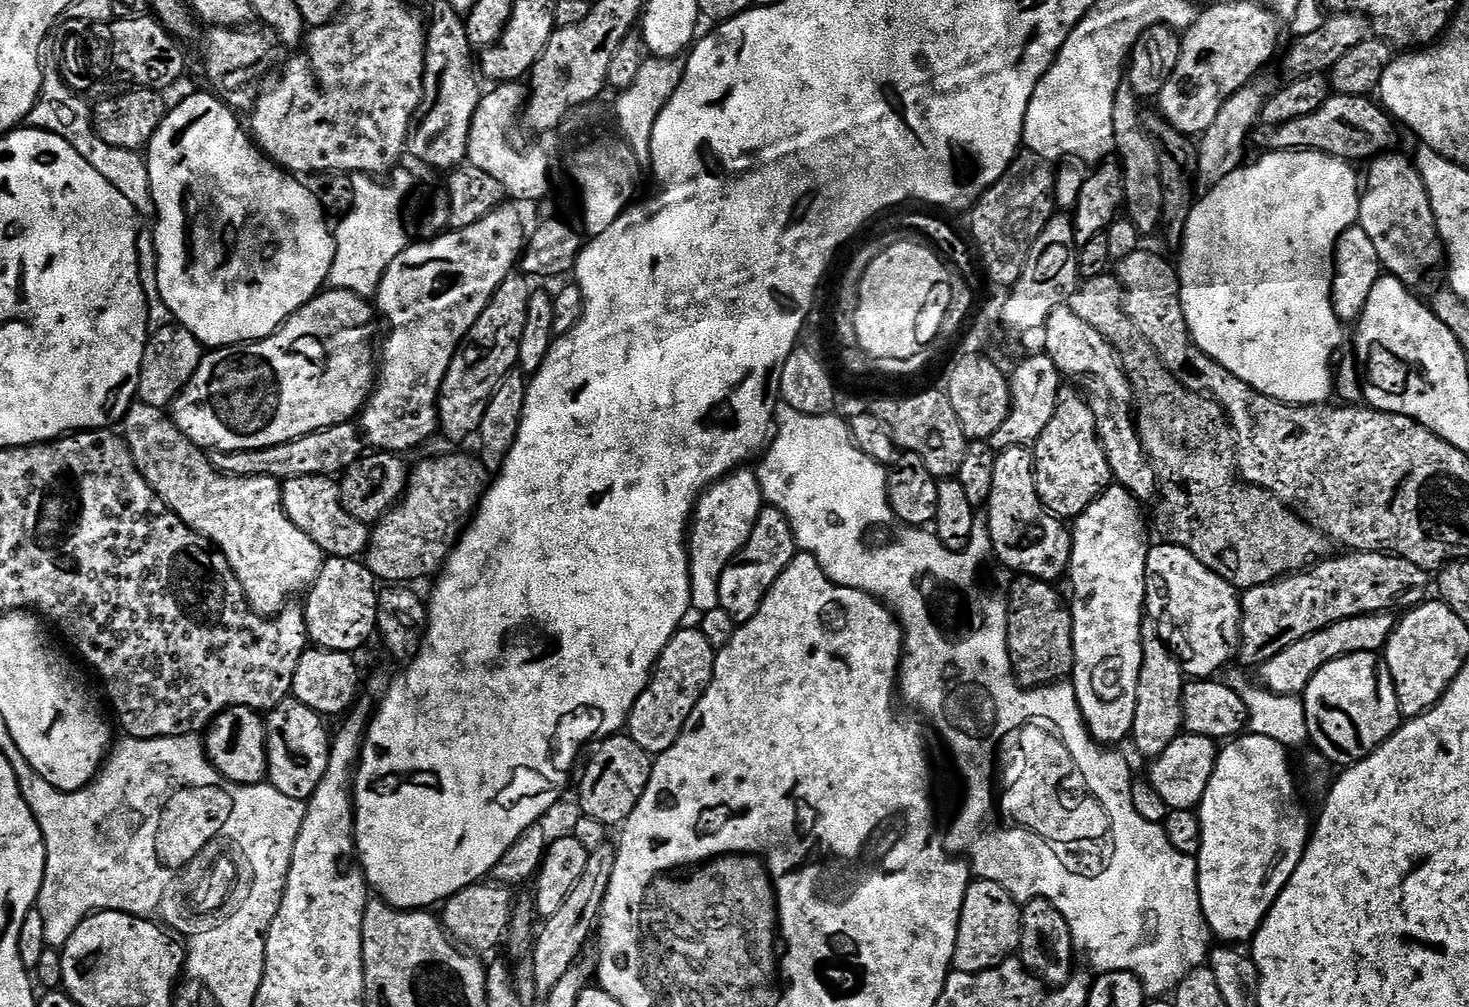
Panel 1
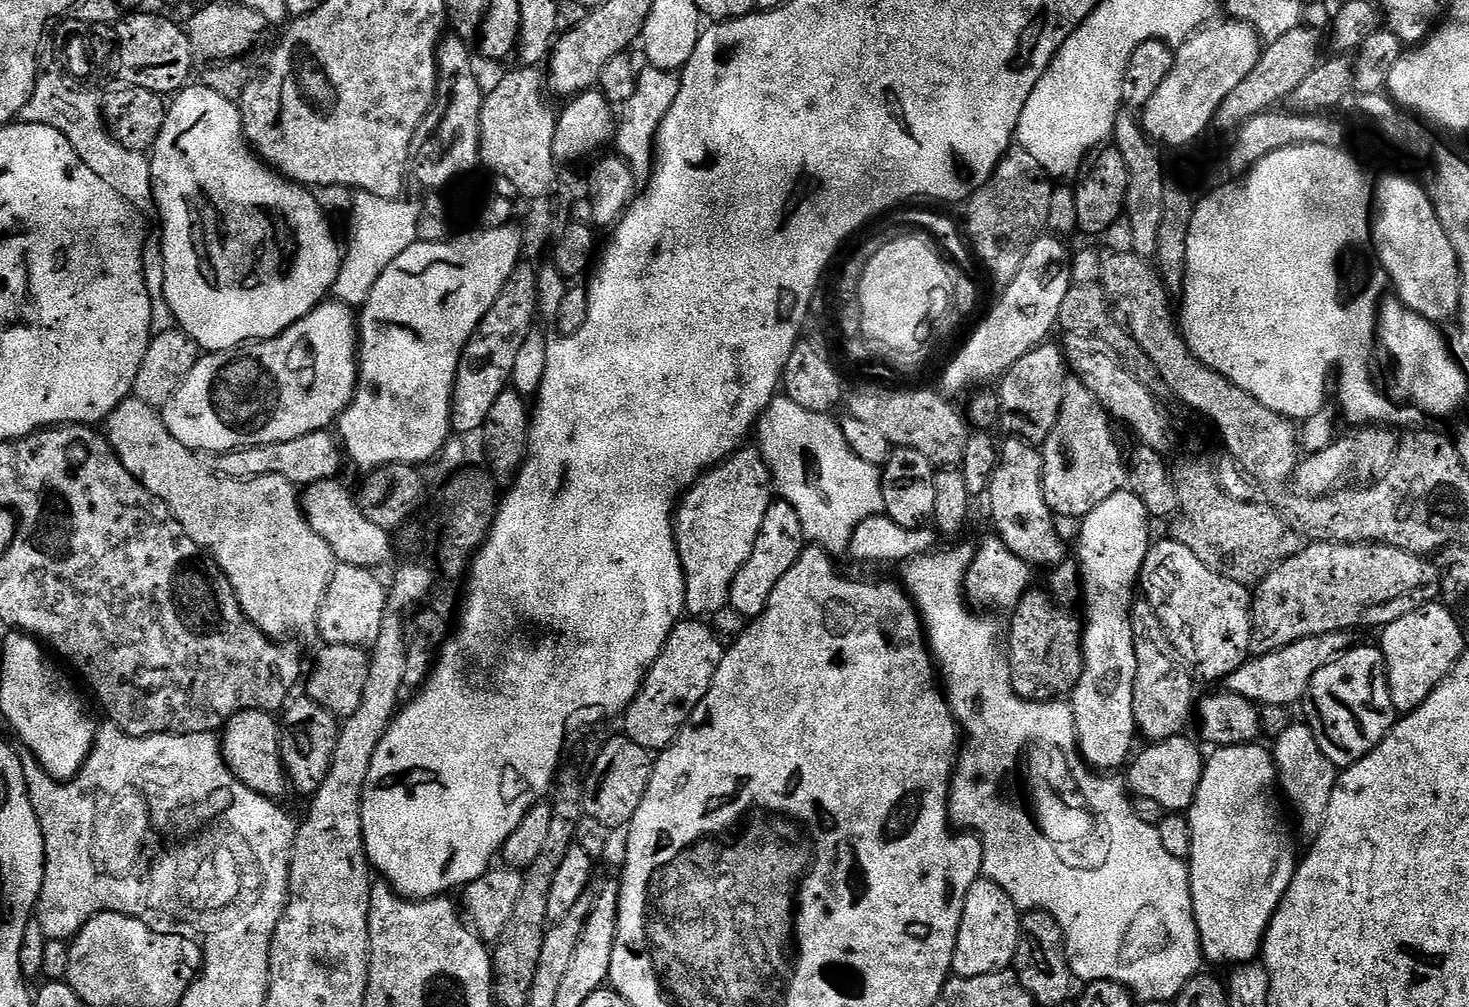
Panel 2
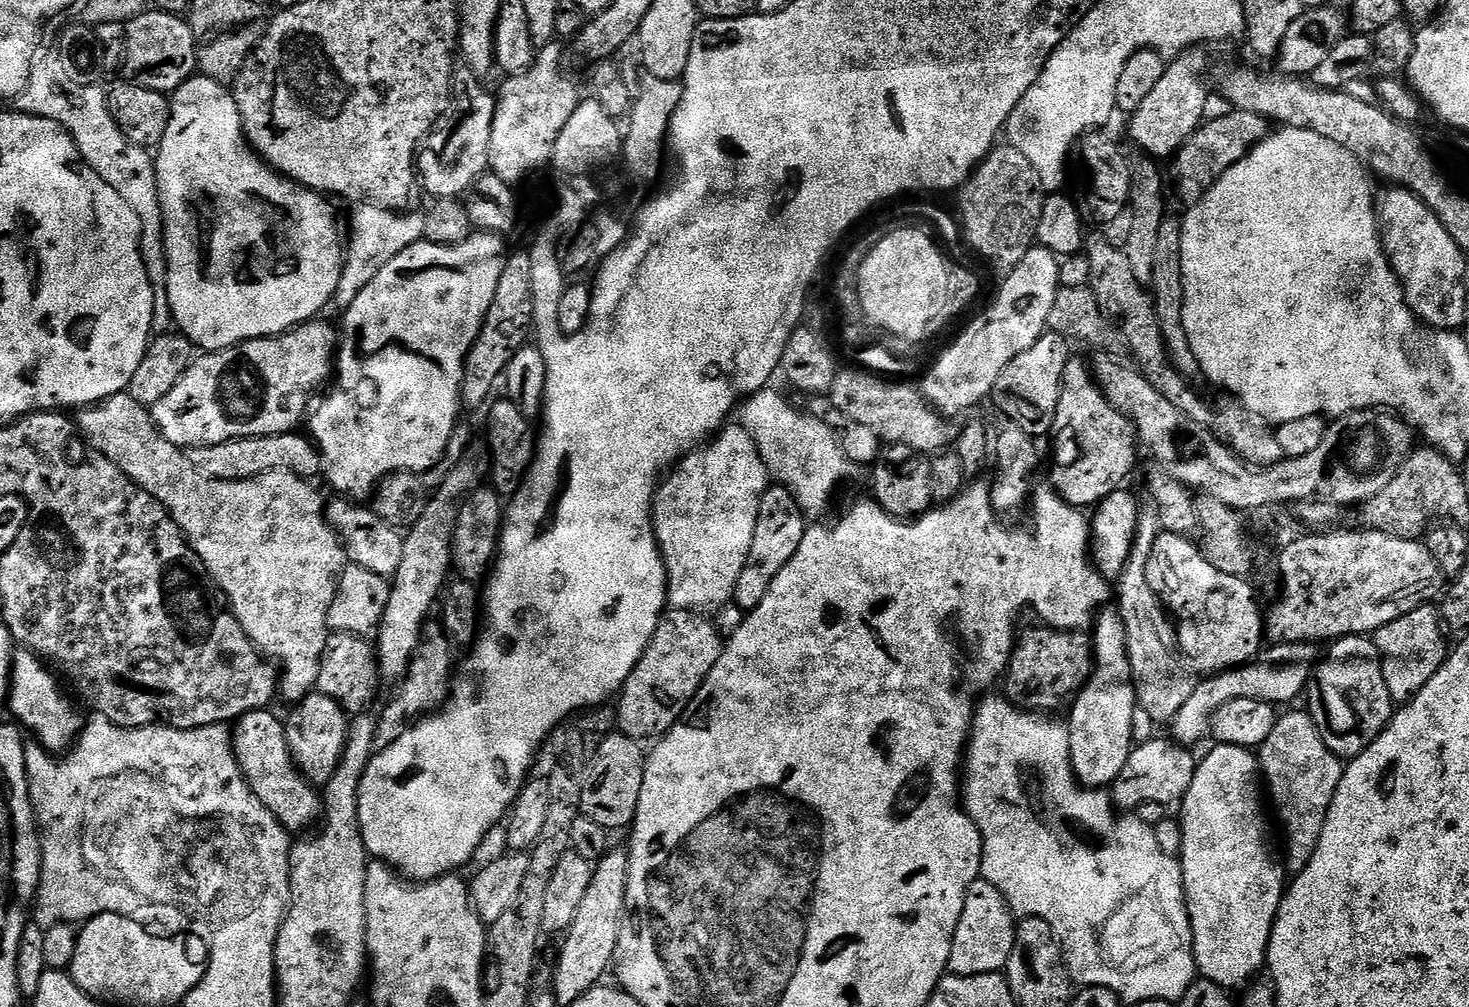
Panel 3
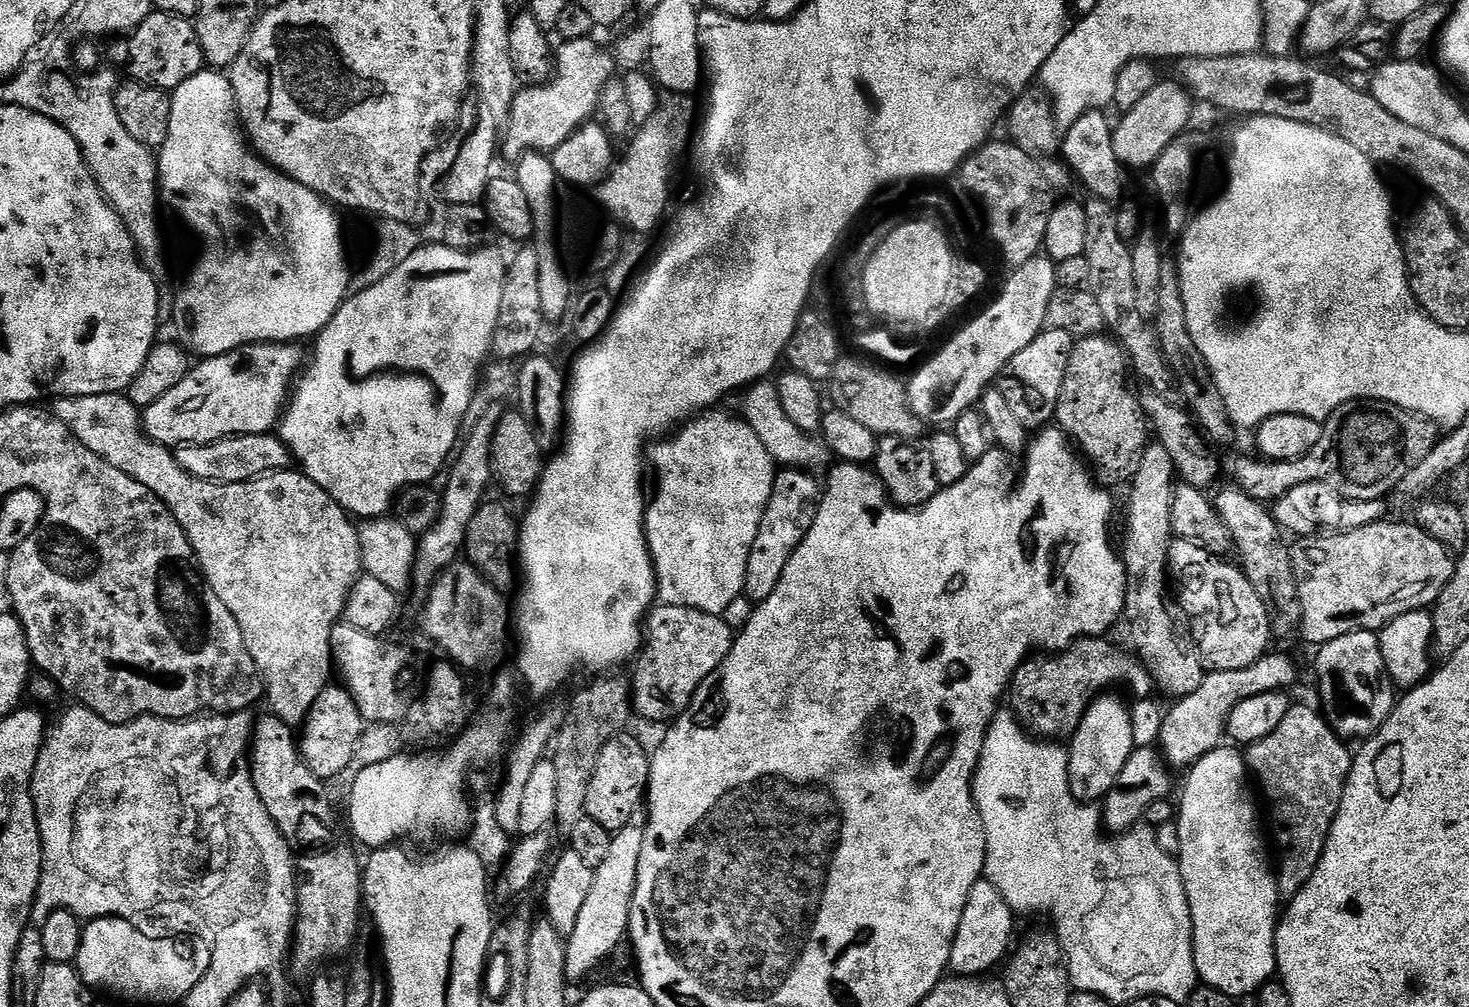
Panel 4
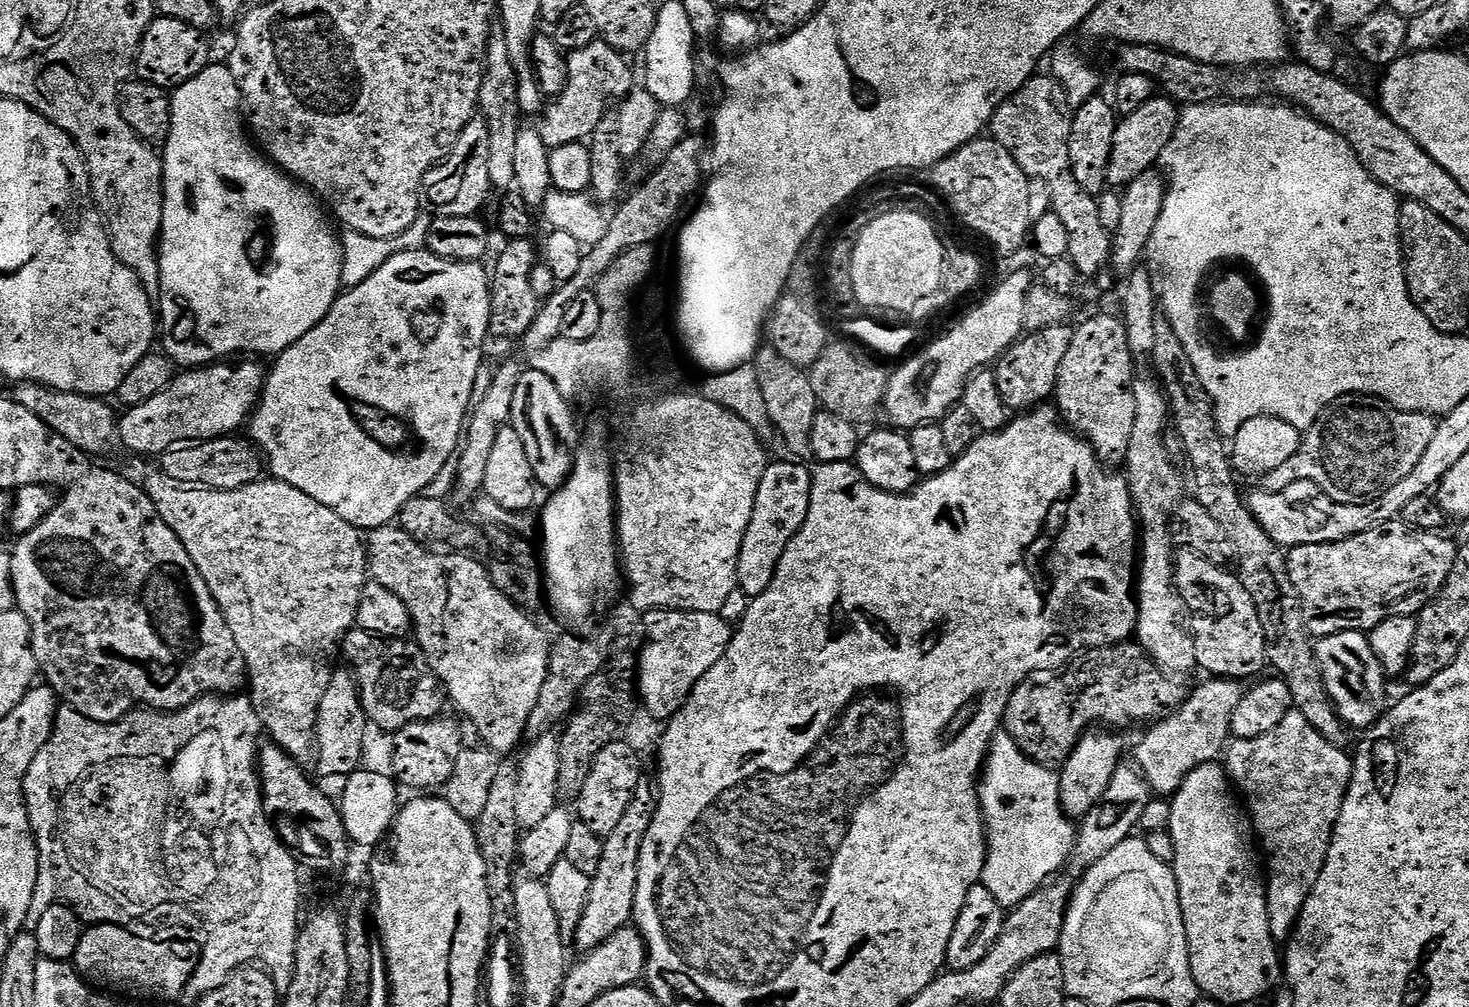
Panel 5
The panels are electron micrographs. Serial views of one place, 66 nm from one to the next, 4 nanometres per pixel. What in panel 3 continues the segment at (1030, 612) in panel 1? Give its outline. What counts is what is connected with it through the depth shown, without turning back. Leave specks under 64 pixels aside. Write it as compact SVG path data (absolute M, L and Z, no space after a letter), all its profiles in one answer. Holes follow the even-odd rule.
M1039 627L1028 628L1021 636L1019 633L1012 649L1012 663L1006 669L1008 700L1027 710L1048 710L1059 700L1075 697L1087 684L1094 667L1094 640L1087 631Z

